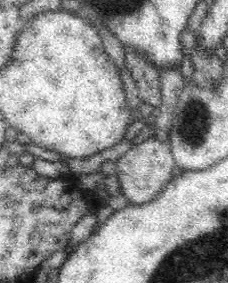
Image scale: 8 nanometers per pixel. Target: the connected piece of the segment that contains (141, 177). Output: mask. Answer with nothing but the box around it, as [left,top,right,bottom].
[117,135,174,206]

